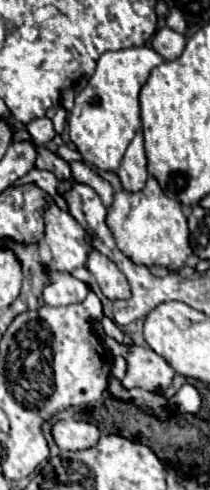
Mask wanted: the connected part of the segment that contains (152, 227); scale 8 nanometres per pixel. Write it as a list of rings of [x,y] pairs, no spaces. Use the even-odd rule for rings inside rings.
[[[151,176],[143,190],[139,192],[117,192],[113,206],[107,214],[107,226],[111,228],[119,250],[131,258],[135,264],[143,266],[165,266],[173,272],[185,266],[185,260],[191,256],[189,246],[189,228],[183,208],[177,200],[171,200],[159,188],[159,182]]]

